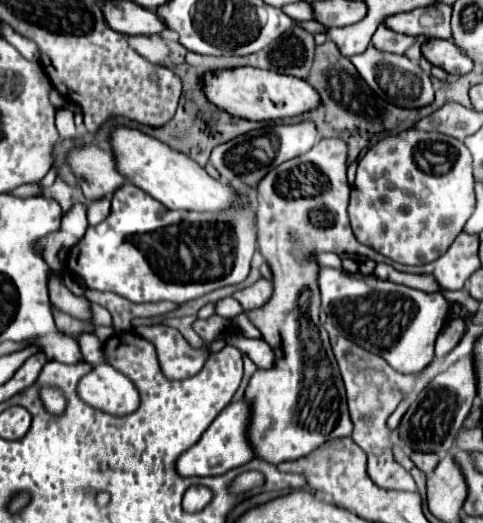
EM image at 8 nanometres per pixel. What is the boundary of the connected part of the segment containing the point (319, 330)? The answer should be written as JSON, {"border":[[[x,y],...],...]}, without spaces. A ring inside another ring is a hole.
{"border":[[[321,138],[307,154],[301,154],[293,160],[283,162],[281,166],[269,170],[261,182],[257,184],[257,250],[269,264],[273,272],[273,294],[265,306],[247,310],[245,314],[253,322],[253,326],[261,332],[261,338],[271,346],[275,354],[273,368],[257,368],[245,388],[245,400],[249,402],[249,430],[247,438],[253,448],[255,458],[265,460],[269,464],[281,464],[285,460],[297,460],[305,454],[311,454],[317,446],[327,440],[351,436],[353,422],[349,418],[345,388],[341,382],[337,360],[329,346],[329,336],[323,326],[319,326],[319,264],[315,256],[319,252],[335,252],[339,258],[357,258],[357,262],[373,260],[393,264],[389,258],[377,254],[373,248],[361,244],[347,216],[349,204],[349,182],[345,176],[347,170],[347,144],[339,138]]]}

